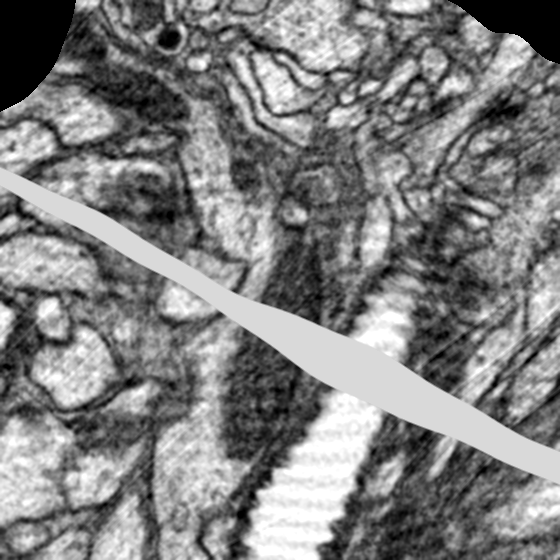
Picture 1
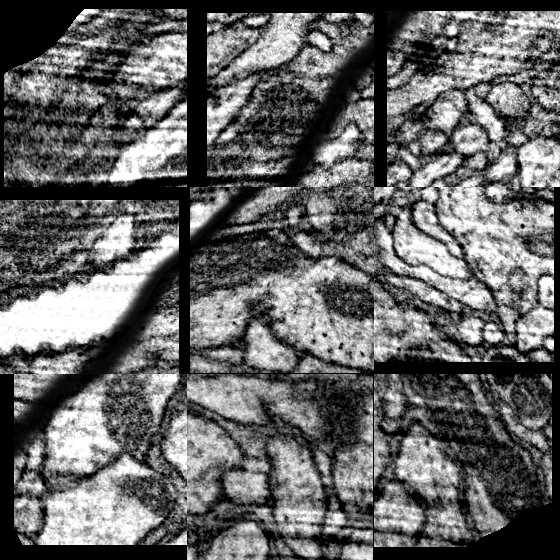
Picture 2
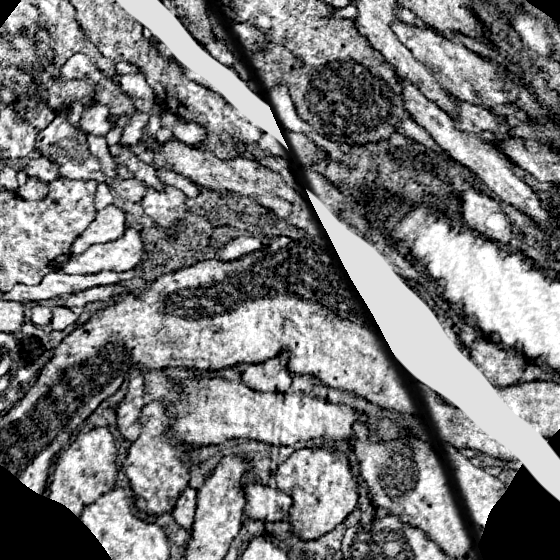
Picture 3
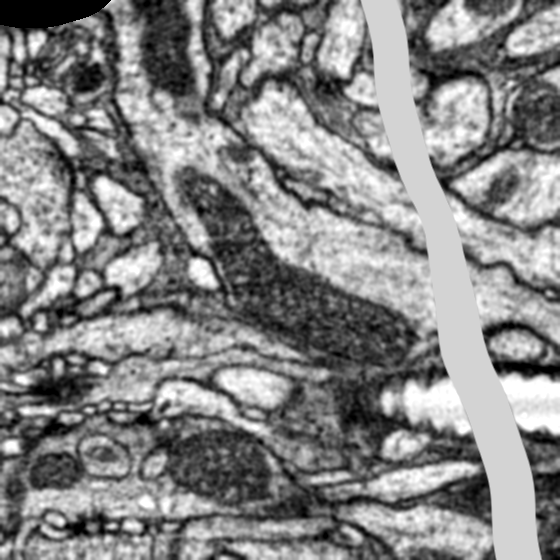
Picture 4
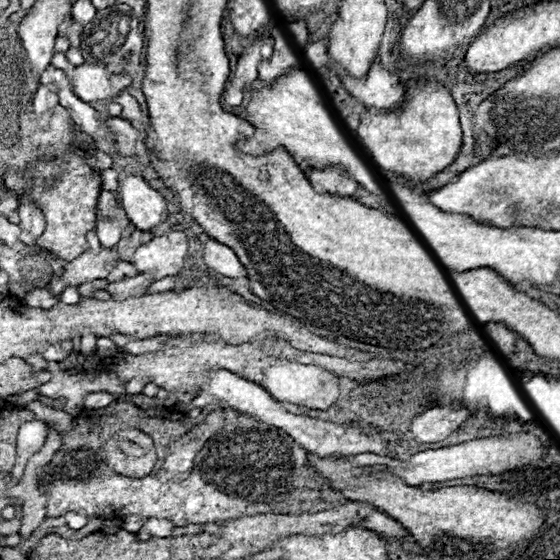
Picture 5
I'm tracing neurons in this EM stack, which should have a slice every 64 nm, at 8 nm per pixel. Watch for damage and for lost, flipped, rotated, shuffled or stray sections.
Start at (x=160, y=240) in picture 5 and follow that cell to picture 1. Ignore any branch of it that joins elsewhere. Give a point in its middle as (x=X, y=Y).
(x=341, y=118)

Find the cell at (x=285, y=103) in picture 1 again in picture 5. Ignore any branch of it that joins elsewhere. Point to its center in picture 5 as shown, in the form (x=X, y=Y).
(x=143, y=206)

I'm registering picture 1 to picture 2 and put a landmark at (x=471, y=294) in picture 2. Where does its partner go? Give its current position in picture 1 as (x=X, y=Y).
(x=235, y=51)

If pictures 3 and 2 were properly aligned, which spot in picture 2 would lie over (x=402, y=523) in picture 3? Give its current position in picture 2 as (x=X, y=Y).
(x=114, y=471)

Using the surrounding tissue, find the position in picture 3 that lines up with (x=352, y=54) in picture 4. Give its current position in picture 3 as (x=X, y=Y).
(x=228, y=528)

